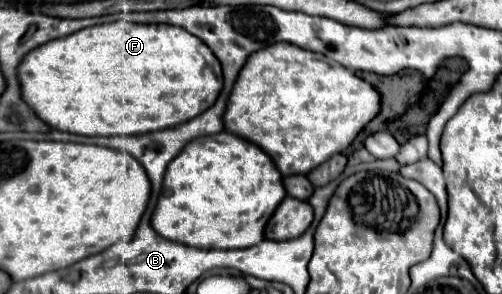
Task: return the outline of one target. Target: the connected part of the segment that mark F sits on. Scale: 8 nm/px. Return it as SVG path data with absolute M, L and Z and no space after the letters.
M114 21L80 29L68 37L48 41L24 55L18 65L22 99L50 129L76 135L138 135L168 129L206 111L220 93L220 63L182 27L140 25Z

